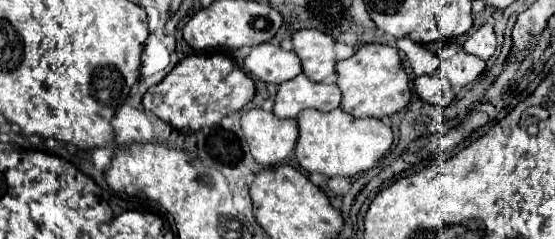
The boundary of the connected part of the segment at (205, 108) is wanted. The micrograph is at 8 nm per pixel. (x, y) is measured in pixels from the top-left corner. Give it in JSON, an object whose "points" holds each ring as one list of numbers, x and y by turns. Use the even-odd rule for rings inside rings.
{"points":[[222,53,184,57,158,85,144,95,144,107,178,131,198,131,216,125,222,117,240,111,254,97,254,81]]}

